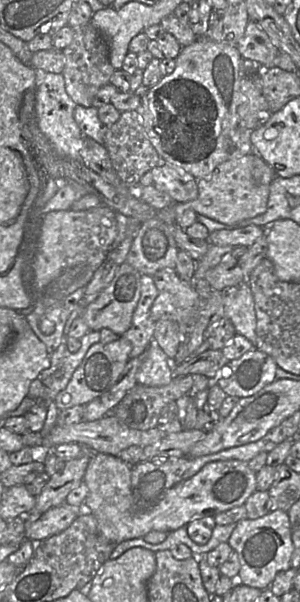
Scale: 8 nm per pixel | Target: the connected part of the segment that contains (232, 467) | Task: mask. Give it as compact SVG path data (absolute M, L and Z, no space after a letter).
M97 453L91 457L84 475L84 482L88 487L84 504L95 516L99 534L117 545L134 538L144 539L150 531L171 532L194 519L214 517L221 512L243 505L256 491L256 472L247 462L214 461L206 464L191 478L168 489L154 507L139 510L135 505L131 487L132 466L118 456Z

